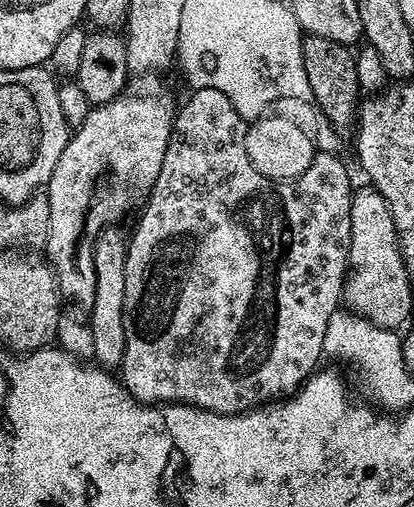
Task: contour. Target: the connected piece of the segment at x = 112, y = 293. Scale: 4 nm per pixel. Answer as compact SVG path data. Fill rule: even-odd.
M101 235L96 239L96 294L90 306L90 324L94 335L94 358L109 371L119 370L126 347L126 327L124 326L124 296L126 295L126 275L124 274L124 254L126 241L122 236Z

